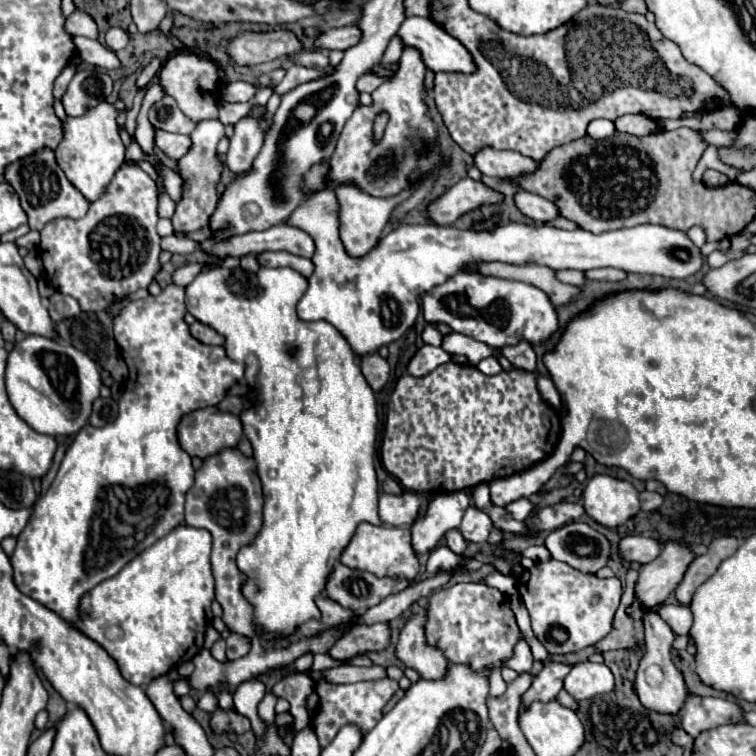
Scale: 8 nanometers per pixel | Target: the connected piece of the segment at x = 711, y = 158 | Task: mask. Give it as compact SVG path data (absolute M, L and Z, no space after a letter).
M708 147L708 149L704 151L704 155L702 155L702 159L698 161L698 167L696 167L696 171L694 171L694 181L700 181L702 173L704 173L706 169L722 171L722 173L726 173L732 181L734 181L736 175L738 175L736 169L732 169L732 167L728 167L728 165L724 165L724 163L718 161L718 155L716 155L716 149L714 149L714 147Z

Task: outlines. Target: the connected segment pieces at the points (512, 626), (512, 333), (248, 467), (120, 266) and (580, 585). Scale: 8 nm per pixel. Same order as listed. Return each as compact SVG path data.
M456 583L430 595L424 639L428 645L440 649L448 663L464 663L472 671L490 671L502 667L514 655L514 645L522 639L522 633L504 593L486 583Z
M458 273L450 277L422 297L422 309L426 321L442 321L454 331L496 349L516 345L522 339L536 347L558 331L558 313L542 289L520 281L486 277L480 273Z
M224 449L218 455L204 459L194 485L186 495L186 523L212 533L212 573L216 579L216 601L224 609L222 619L234 633L252 637L252 605L240 591L244 575L236 567L236 553L242 545L248 545L262 527L262 485L256 475L254 459L244 457L238 449Z
M122 165L122 169L112 179L106 193L94 201L82 219L56 219L42 229L40 257L44 263L44 273L48 283L64 293L74 297L80 303L80 309L86 313L98 313L108 309L114 301L136 293L138 289L148 289L154 281L156 273L162 269L160 265L160 235L156 233L158 221L158 189L148 173L144 173L138 165Z
M554 559L534 563L518 577L516 587L530 613L532 631L550 655L574 653L606 637L612 629L612 619L622 595L622 585L616 577L600 579Z

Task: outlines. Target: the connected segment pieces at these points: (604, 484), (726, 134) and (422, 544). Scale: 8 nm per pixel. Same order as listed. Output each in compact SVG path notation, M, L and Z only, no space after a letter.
M594 475L588 481L582 493L582 505L586 515L604 527L620 527L640 511L634 485L610 475Z
M704 129L698 131L700 137L704 137L706 145L714 145L714 147L728 147L734 143L736 131L718 131L718 129Z
M468 491L440 493L430 503L426 513L412 525L412 545L416 553L432 551L446 531L460 525L464 511L470 505Z

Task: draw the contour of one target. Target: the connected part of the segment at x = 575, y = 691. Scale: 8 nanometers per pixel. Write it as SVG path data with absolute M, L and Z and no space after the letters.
M578 663L564 679L564 689L578 701L610 693L614 689L614 675L604 663Z

